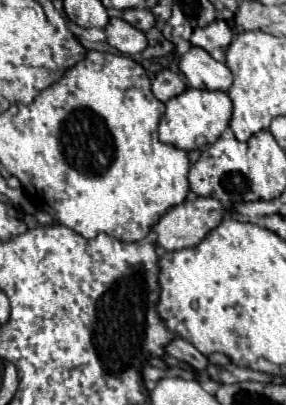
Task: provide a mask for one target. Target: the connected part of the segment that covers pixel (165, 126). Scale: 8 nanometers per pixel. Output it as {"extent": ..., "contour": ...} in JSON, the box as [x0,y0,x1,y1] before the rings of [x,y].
{"extent":[158,88,232,152],"contour":[[[186,88],[182,94],[166,102],[166,114],[160,122],[158,136],[160,142],[182,148],[186,152],[200,150],[218,140],[218,136],[228,128],[230,118],[232,118],[232,102],[226,92]]]}

